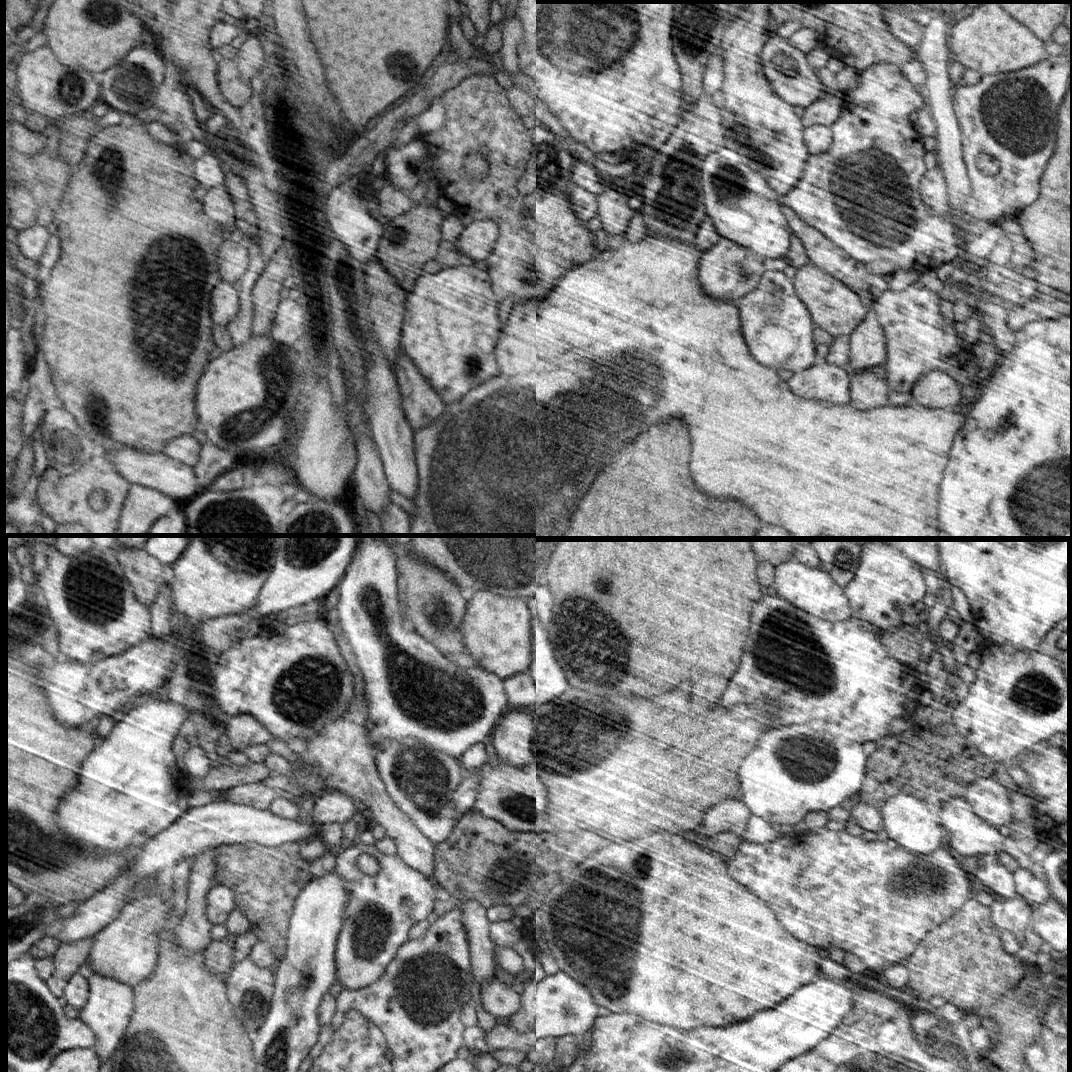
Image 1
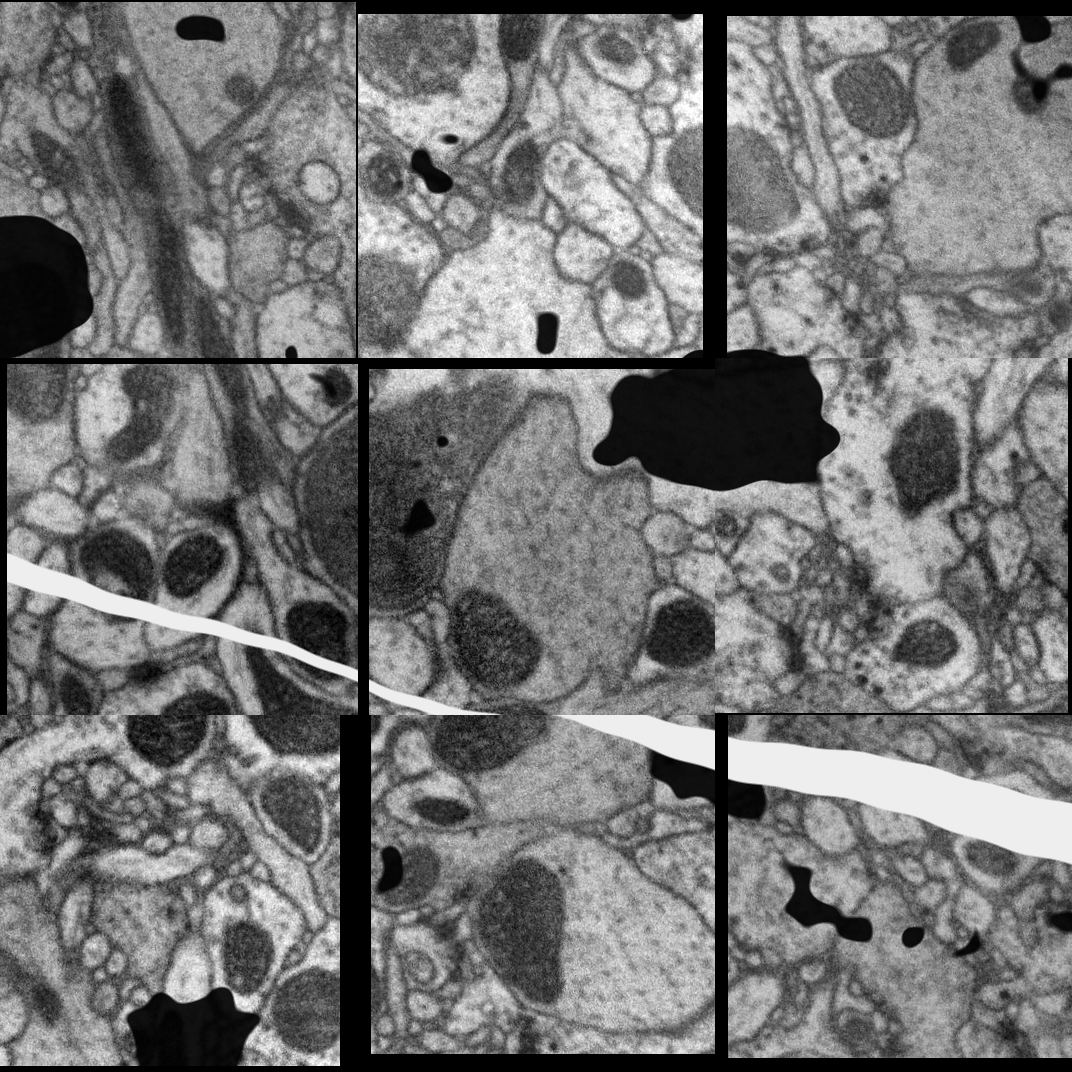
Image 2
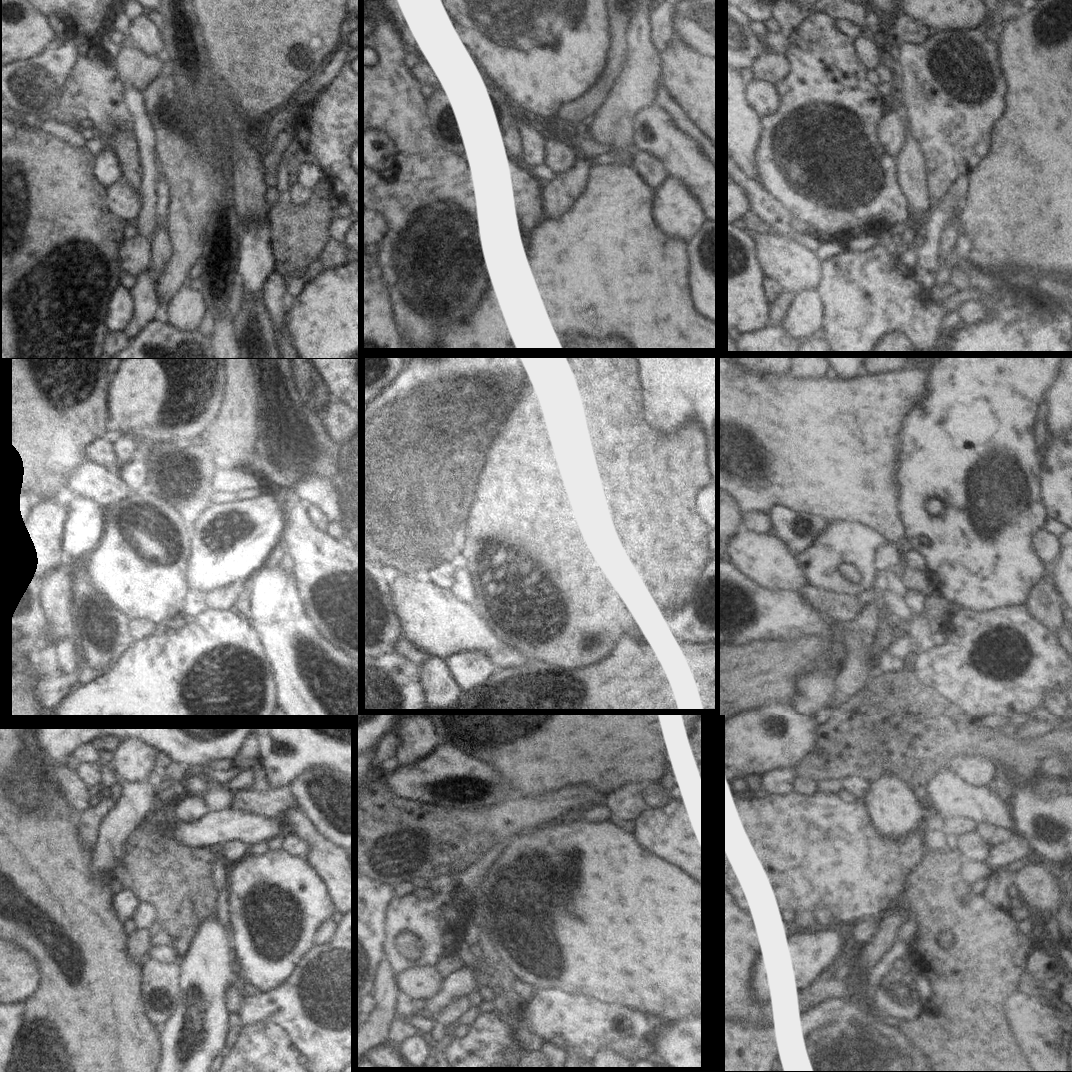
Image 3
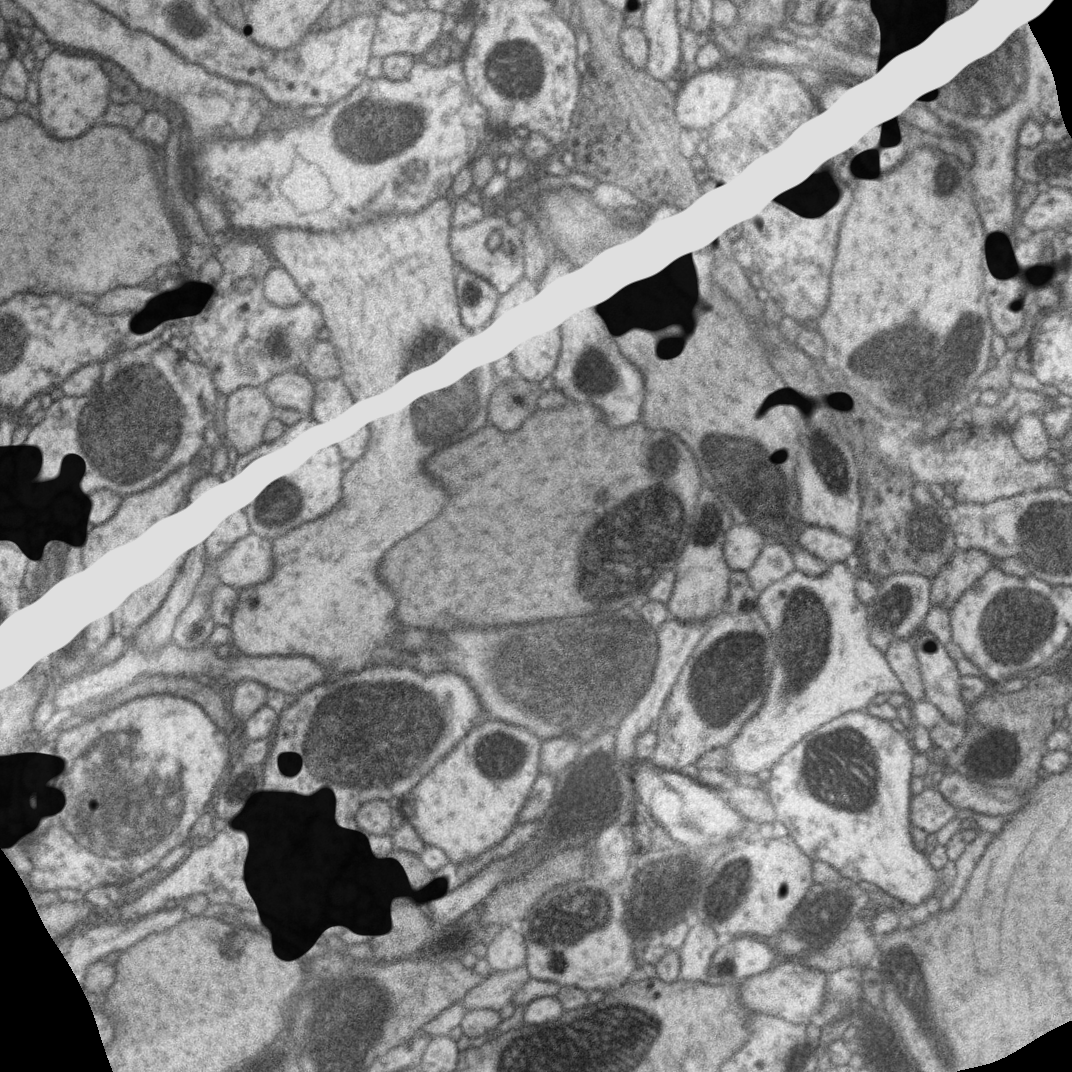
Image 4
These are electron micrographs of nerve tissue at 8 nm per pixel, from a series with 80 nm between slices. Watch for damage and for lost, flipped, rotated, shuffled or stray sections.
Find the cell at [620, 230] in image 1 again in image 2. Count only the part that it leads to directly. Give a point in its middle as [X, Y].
[461, 213]

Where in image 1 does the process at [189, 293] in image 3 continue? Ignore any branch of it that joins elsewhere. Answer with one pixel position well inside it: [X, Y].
[287, 329]

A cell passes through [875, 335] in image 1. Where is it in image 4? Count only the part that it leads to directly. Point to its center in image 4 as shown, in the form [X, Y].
[291, 389]

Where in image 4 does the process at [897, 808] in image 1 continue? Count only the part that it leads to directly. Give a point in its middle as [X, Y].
[706, 96]

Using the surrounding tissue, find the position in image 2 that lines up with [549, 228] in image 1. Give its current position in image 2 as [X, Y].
[395, 242]

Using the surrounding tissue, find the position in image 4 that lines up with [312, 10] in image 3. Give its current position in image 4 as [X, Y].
[186, 952]

